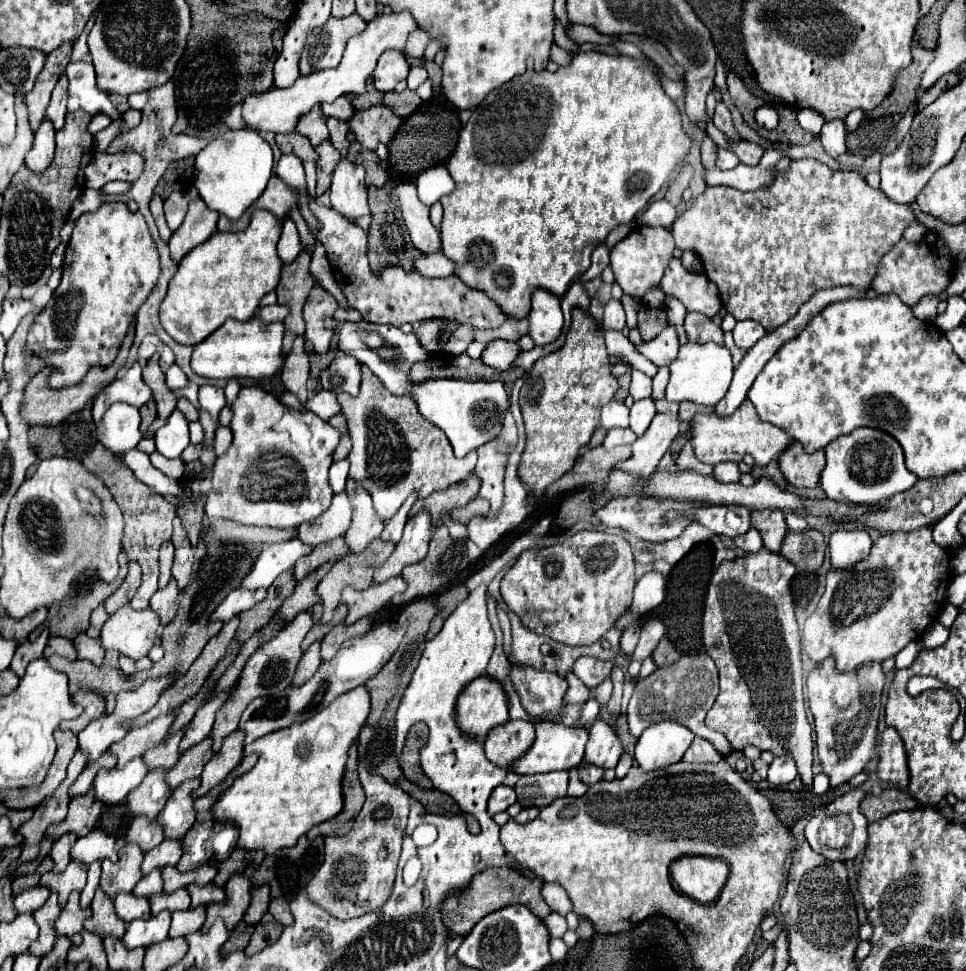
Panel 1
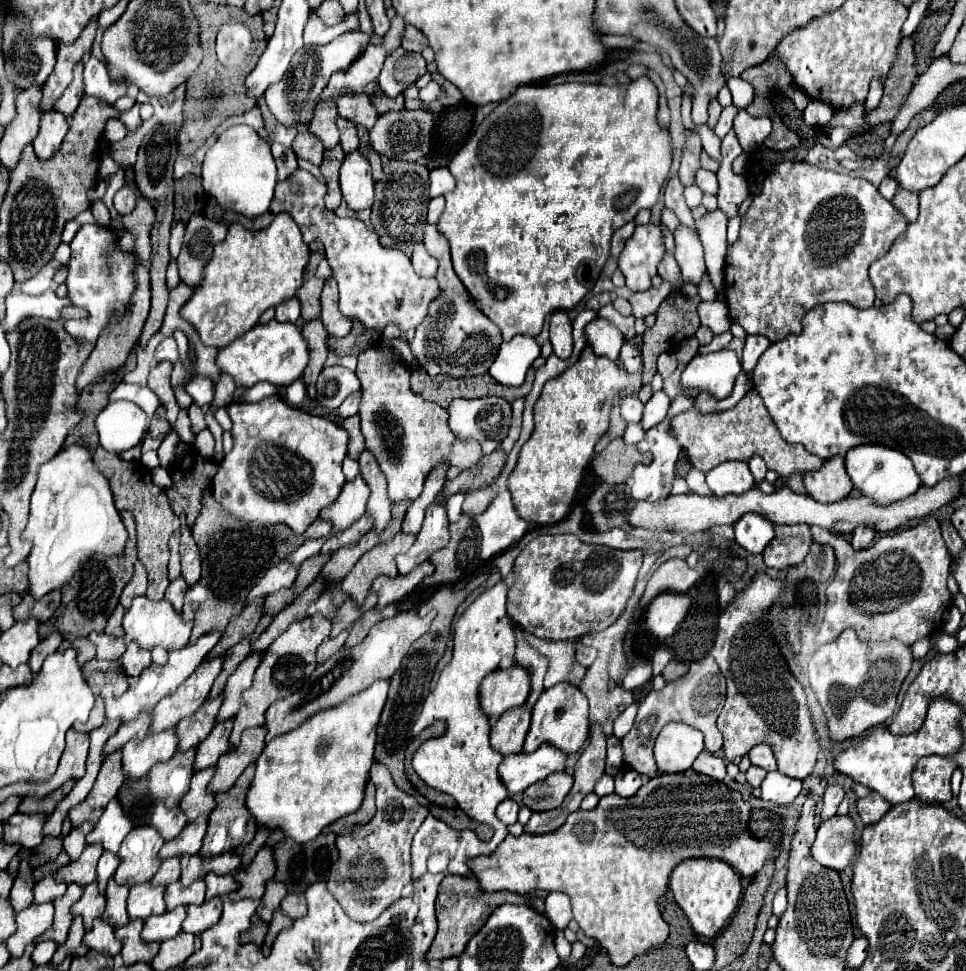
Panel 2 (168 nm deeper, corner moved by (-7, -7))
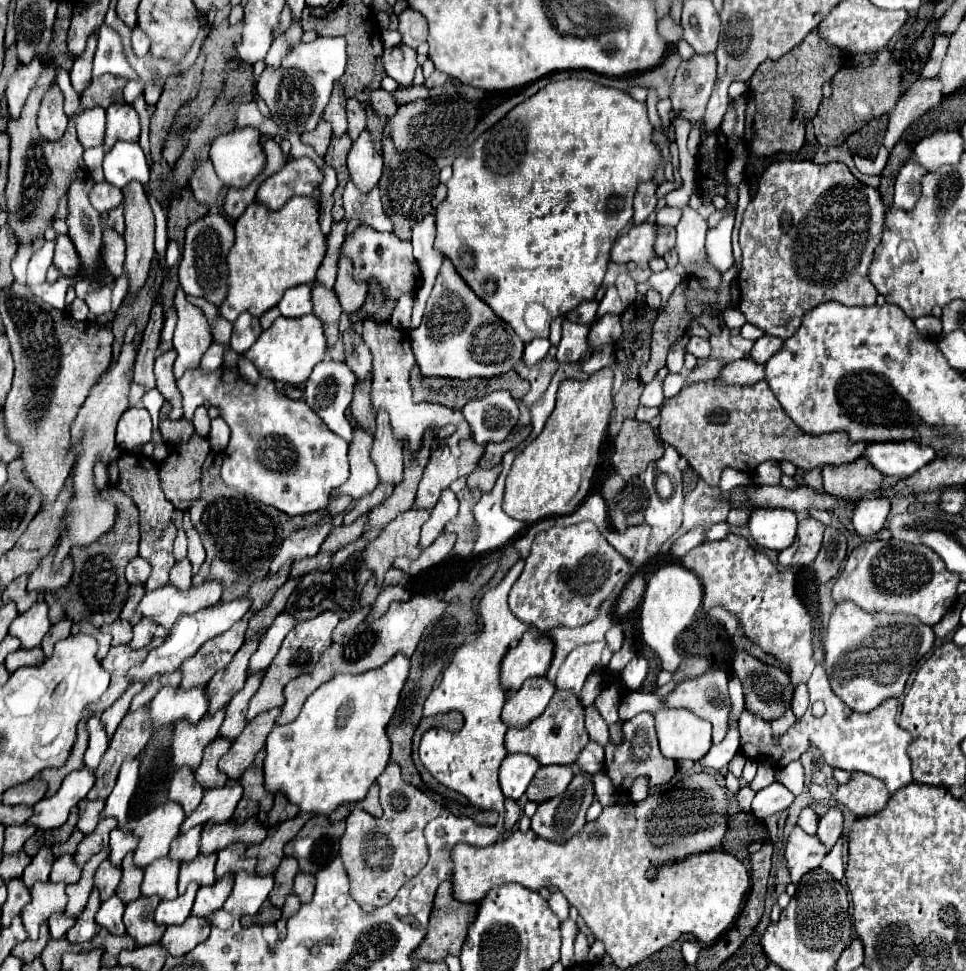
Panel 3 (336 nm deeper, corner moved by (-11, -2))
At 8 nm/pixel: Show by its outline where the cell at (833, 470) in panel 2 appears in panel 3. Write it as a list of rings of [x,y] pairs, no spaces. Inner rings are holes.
[[[864,456],[852,464],[824,466],[822,474],[826,494],[846,498],[850,502],[856,502],[862,496],[878,494],[884,482],[884,476],[878,470],[874,470],[874,466]]]

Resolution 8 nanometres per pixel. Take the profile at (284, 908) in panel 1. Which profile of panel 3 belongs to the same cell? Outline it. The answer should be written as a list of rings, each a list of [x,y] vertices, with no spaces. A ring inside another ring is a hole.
[[[298,872],[296,880],[294,880],[294,894],[298,894],[298,898],[302,900],[302,904],[306,904],[306,902],[312,900],[312,896],[314,896],[314,884],[316,884],[314,874]]]

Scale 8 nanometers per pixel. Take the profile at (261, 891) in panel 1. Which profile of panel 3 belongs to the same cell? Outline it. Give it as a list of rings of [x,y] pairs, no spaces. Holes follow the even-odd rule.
[[[284,856],[274,878],[276,878],[276,884],[274,884],[274,890],[270,892],[270,902],[278,908],[282,908],[286,896],[292,892],[292,884],[294,884],[294,878],[298,874],[298,862],[296,858],[292,856]]]

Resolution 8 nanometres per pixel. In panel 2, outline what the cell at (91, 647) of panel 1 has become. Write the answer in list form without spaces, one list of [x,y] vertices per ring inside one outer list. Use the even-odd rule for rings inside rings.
[[[90,633],[88,639],[94,643],[98,659],[116,661],[126,651],[126,643],[122,637],[112,637],[112,635],[104,635],[104,633]]]

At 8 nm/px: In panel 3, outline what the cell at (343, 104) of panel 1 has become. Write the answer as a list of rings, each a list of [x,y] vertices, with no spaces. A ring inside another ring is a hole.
[[[376,90],[376,92],[370,92],[370,104],[374,108],[376,114],[382,114],[382,116],[394,116],[396,110],[398,110],[398,102],[394,100],[394,94],[386,92],[386,90]]]

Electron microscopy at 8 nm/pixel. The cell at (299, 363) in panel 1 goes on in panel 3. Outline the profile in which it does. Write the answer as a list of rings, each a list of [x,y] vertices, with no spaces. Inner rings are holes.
[[[320,282],[312,284],[312,300],[314,300],[314,314],[322,320],[328,348],[332,348],[338,340],[338,320],[342,314],[342,306],[334,290],[324,288]]]

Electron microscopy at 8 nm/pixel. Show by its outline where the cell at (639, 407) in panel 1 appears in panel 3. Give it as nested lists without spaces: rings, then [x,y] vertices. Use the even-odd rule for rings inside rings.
[[[668,374],[664,380],[664,396],[670,398],[686,386],[686,374]]]

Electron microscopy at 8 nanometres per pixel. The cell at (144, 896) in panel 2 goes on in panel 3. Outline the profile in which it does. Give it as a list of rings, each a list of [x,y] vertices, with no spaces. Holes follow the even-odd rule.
[[[168,856],[154,860],[150,866],[146,866],[142,894],[144,896],[158,894],[162,900],[172,900],[174,896],[178,896],[178,870],[180,870],[178,860],[172,860]]]

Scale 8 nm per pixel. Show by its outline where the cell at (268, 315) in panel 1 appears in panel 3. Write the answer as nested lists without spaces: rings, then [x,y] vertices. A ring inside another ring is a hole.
[[[308,284],[294,286],[284,292],[284,298],[278,304],[282,316],[286,318],[300,318],[312,312],[312,292]]]

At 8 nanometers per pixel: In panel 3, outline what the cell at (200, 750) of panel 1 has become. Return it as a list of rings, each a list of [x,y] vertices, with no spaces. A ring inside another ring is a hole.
[[[264,672],[252,674],[246,680],[244,688],[230,700],[230,704],[226,706],[226,718],[224,718],[224,724],[220,728],[220,736],[226,736],[226,738],[234,740],[242,732],[242,728],[246,726],[246,708],[248,708],[248,702],[256,694],[262,678],[264,678]]]

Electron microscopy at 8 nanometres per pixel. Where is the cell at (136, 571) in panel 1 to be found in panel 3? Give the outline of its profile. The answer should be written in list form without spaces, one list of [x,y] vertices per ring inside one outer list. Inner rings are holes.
[[[140,556],[126,566],[126,578],[130,584],[144,584],[148,576],[150,576],[150,564]]]

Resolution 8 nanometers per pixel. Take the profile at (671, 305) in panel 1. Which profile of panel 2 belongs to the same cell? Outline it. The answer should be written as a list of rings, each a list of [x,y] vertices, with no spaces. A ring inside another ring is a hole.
[[[726,331],[722,335],[716,335],[712,339],[712,343],[708,343],[708,345],[699,348],[699,353],[715,352],[727,348],[730,339],[732,339],[732,333],[730,331]]]

